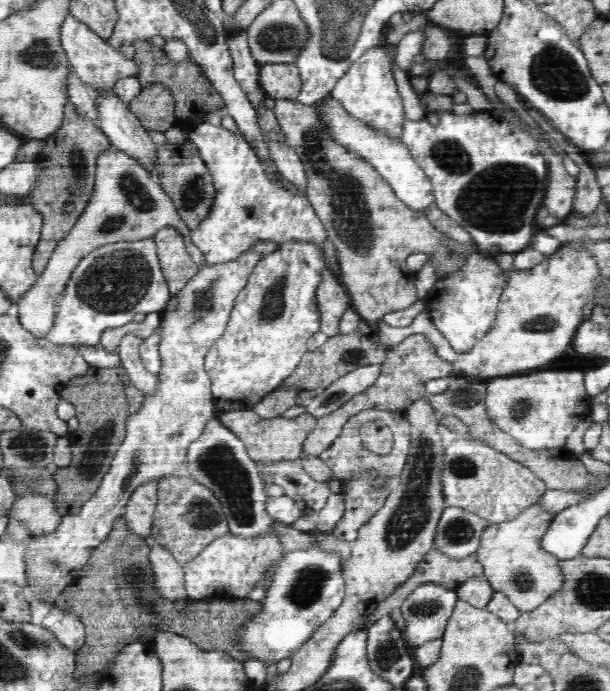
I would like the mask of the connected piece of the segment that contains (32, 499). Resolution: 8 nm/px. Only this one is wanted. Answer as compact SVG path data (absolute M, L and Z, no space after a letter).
M35 492L15 497L10 517L26 521L29 536L49 535L59 527L63 516L49 497Z

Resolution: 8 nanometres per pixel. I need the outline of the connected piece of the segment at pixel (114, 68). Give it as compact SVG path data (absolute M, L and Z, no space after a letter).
M71 14L66 16L66 21L61 29L61 41L66 51L69 63L75 71L75 75L91 90L98 87L112 87L120 78L128 78L137 73L137 64L134 59L128 59L120 50L112 48L104 38L92 33L92 30L73 18Z

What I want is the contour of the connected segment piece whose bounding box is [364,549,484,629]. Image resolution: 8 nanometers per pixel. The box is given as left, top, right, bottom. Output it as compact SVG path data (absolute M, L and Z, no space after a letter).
M434 549L430 550L417 564L416 570L412 573L412 576L400 584L394 591L394 594L390 594L390 596L386 597L386 600L379 603L376 610L367 618L364 628L370 628L379 618L390 616L395 609L400 609L405 598L410 596L412 591L416 590L420 584L433 582L434 584L445 586L446 588L457 589L463 582L466 582L468 578L483 578L483 566L477 560L478 557L475 552L474 554L470 554L468 558L464 558L464 560L450 560L443 552Z

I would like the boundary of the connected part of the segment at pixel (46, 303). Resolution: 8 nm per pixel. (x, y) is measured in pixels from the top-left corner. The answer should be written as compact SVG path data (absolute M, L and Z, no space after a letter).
M109 146L102 149L96 162L95 186L84 212L70 228L70 232L58 242L50 260L47 261L46 268L35 278L31 288L15 301L20 324L38 338L46 338L47 332L50 332L55 320L58 299L77 264L98 247L118 241L134 242L147 239L153 237L158 229L174 225L180 231L192 261L198 265L204 264L203 252L192 243L192 230L179 218L175 204L161 186L158 176L150 173L132 156L118 148L117 151L110 150Z

